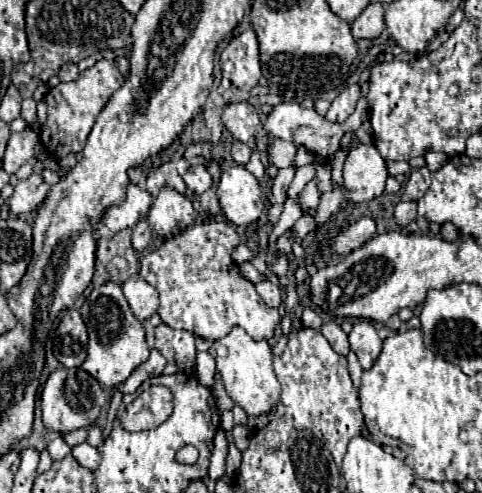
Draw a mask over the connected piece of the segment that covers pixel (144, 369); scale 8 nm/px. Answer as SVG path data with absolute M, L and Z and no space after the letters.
M151 349L151 357L149 357L145 363L141 363L141 365L131 373L131 377L129 377L125 383L121 383L117 389L119 389L123 395L135 393L143 381L161 375L163 369L165 369L165 363L167 363L165 357L163 357L157 349Z

